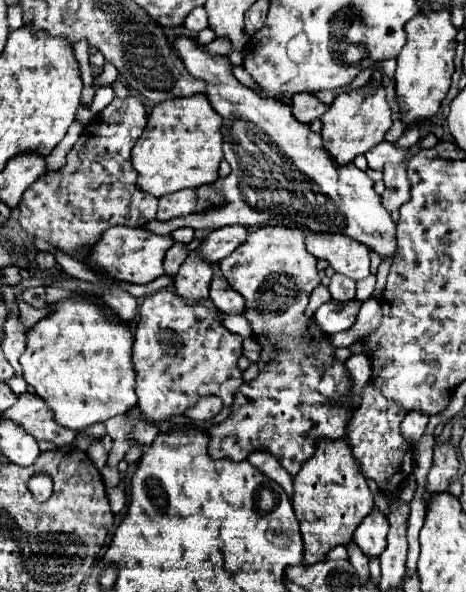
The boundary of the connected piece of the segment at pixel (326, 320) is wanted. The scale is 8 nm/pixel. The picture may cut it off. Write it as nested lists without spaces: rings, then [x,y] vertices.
[[[328,301],[314,313],[314,321],[328,335],[340,333],[354,325],[358,309],[360,301]]]

